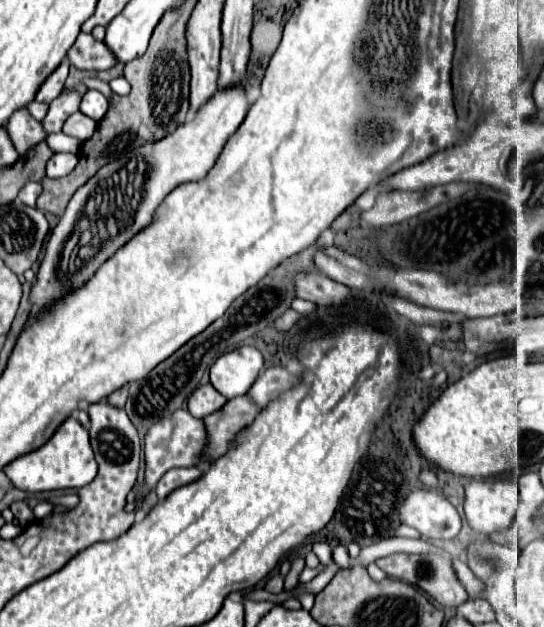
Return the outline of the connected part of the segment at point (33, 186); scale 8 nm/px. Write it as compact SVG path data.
M30 182L30 184L26 184L26 186L18 192L18 198L20 198L26 206L36 206L36 198L40 196L40 190L42 190L40 182Z

